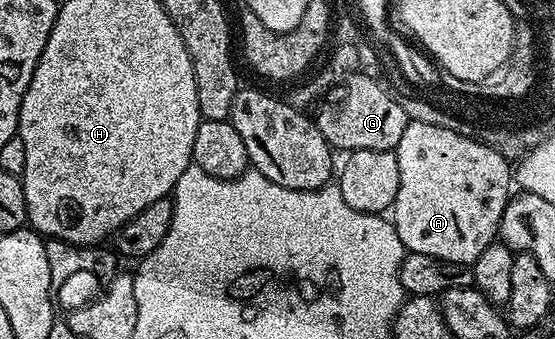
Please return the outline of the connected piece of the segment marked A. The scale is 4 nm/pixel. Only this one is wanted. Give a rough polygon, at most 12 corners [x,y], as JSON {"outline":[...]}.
{"outline":[[402,130],[390,219],[405,249],[475,264],[510,160],[476,136]]}

